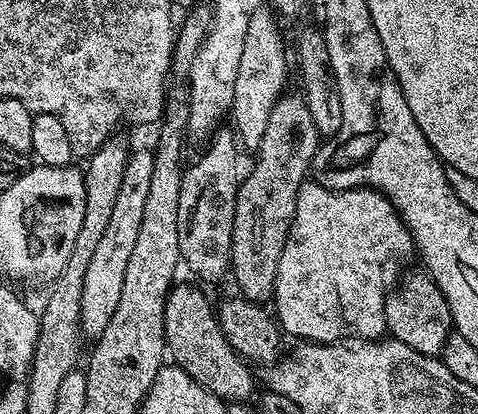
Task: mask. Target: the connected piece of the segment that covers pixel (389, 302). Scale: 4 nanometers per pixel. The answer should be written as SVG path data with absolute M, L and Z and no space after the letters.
M422 271L408 273L401 278L400 284L386 298L384 307L386 328L393 340L408 343L412 351L420 351L420 355L438 357L452 332L450 308L440 287L436 287L436 283L429 275Z

